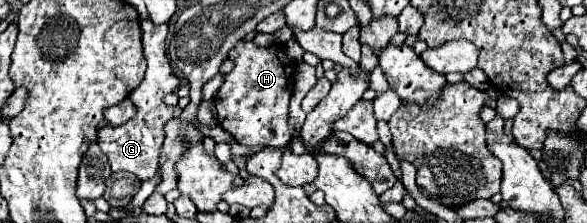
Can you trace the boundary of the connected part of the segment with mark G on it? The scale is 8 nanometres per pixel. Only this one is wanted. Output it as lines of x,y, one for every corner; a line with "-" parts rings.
149,17
141,19
141,33
143,33
143,49
147,59
147,73
141,85
131,93
137,113
119,127
105,125
97,131
97,143
103,149
103,153
109,159
111,171
129,171
137,175
141,181
151,179
159,167
159,153
163,145
163,127
173,115
173,107
163,103
163,97
167,93
173,93
179,87
179,79
173,75
169,57
167,57
167,33
169,25
155,25

